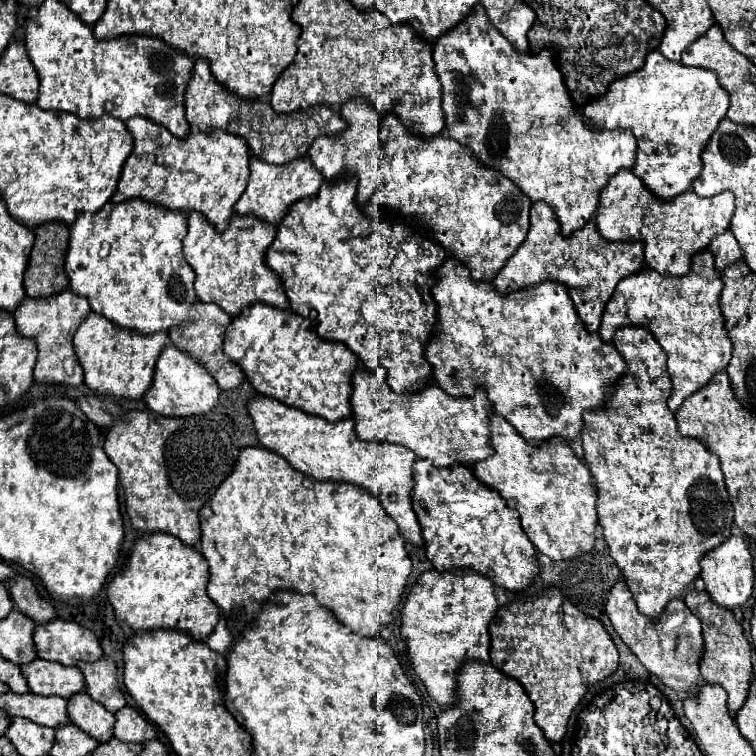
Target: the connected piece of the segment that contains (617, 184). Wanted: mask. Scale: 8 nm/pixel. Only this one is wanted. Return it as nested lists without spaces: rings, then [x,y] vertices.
[[[620,169],[600,191],[600,205],[594,219],[602,237],[608,241],[642,241],[648,267],[680,277],[688,273],[692,255],[706,249],[712,237],[728,229],[732,209],[734,197],[730,191],[714,197],[698,197],[688,189],[672,199],[660,199],[646,189],[644,181],[632,169]]]

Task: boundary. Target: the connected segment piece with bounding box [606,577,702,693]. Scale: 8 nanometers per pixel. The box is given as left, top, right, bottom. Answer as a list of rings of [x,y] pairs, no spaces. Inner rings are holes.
[[[624,577],[612,587],[606,613],[612,621],[612,627],[622,637],[622,641],[630,647],[630,651],[642,661],[642,665],[656,675],[666,687],[686,693],[686,689],[694,689],[700,681],[700,669],[698,659],[702,651],[702,623],[692,615],[692,611],[684,605],[682,599],[672,599],[666,605],[666,611],[658,619],[650,619],[648,615],[642,615],[636,607],[636,601],[632,593],[626,587]]]

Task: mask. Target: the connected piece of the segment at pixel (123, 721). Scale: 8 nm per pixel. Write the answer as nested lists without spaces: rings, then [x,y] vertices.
[[[126,705],[116,713],[114,737],[124,743],[144,743],[156,739],[156,729],[148,719],[140,715],[140,711]]]

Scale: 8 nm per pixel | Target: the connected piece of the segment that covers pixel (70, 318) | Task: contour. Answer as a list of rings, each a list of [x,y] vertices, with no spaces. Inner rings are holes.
[[[64,289],[62,293],[56,293],[52,297],[44,299],[32,299],[24,297],[24,301],[14,311],[18,333],[24,337],[36,339],[38,345],[38,363],[34,369],[34,379],[42,383],[60,383],[60,385],[80,385],[82,383],[82,367],[74,367],[74,373],[68,375],[64,369],[64,359],[74,355],[72,337],[80,323],[84,321],[84,315],[90,313],[90,305],[86,297],[80,297],[78,293]]]

